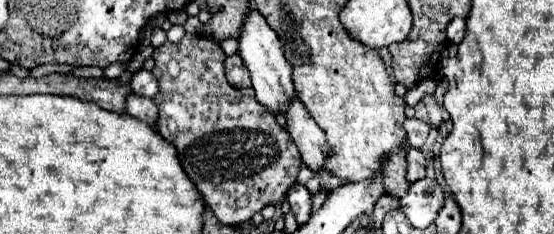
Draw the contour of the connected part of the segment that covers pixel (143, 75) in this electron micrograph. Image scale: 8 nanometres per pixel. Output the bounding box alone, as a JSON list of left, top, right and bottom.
[130,70,158,98]

